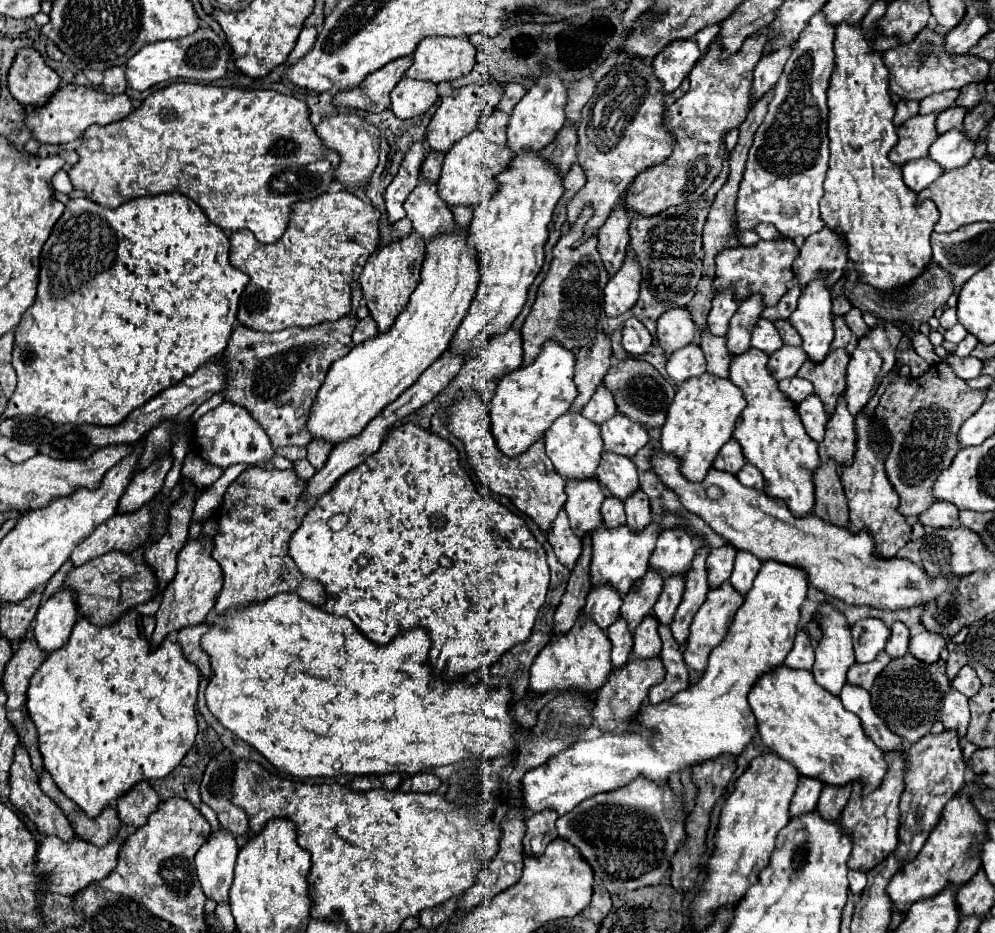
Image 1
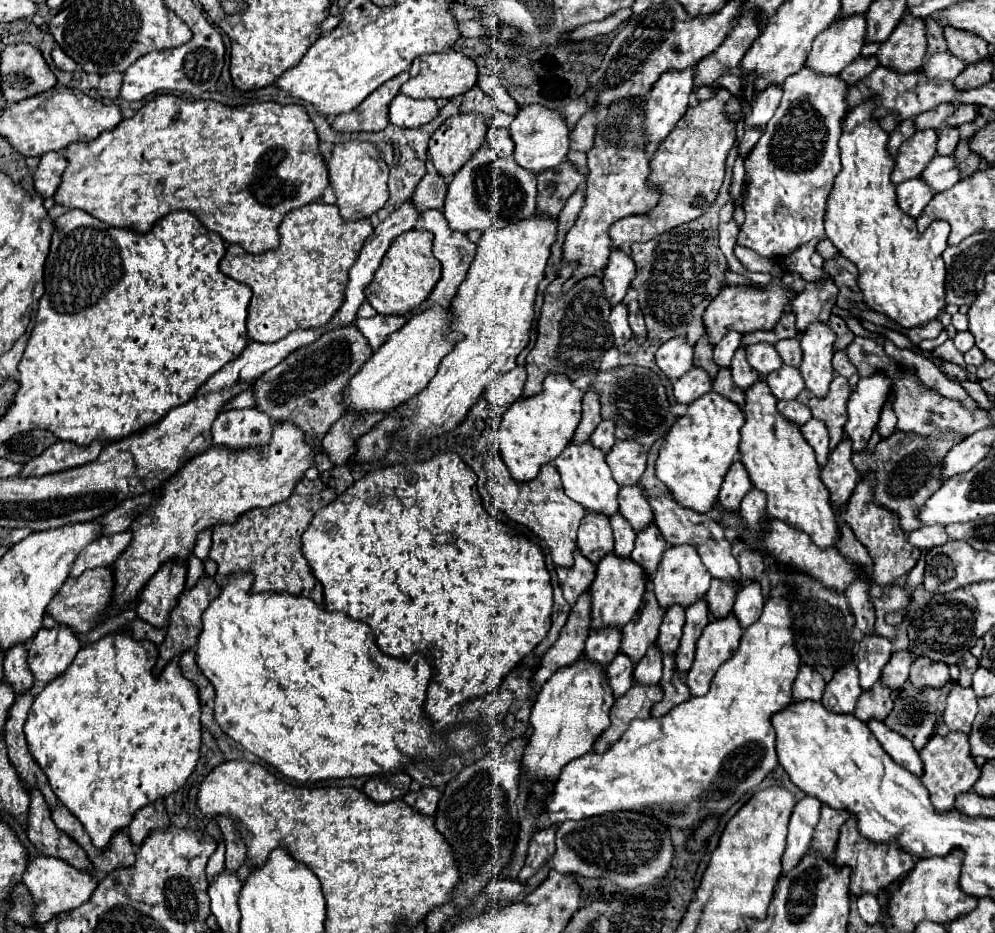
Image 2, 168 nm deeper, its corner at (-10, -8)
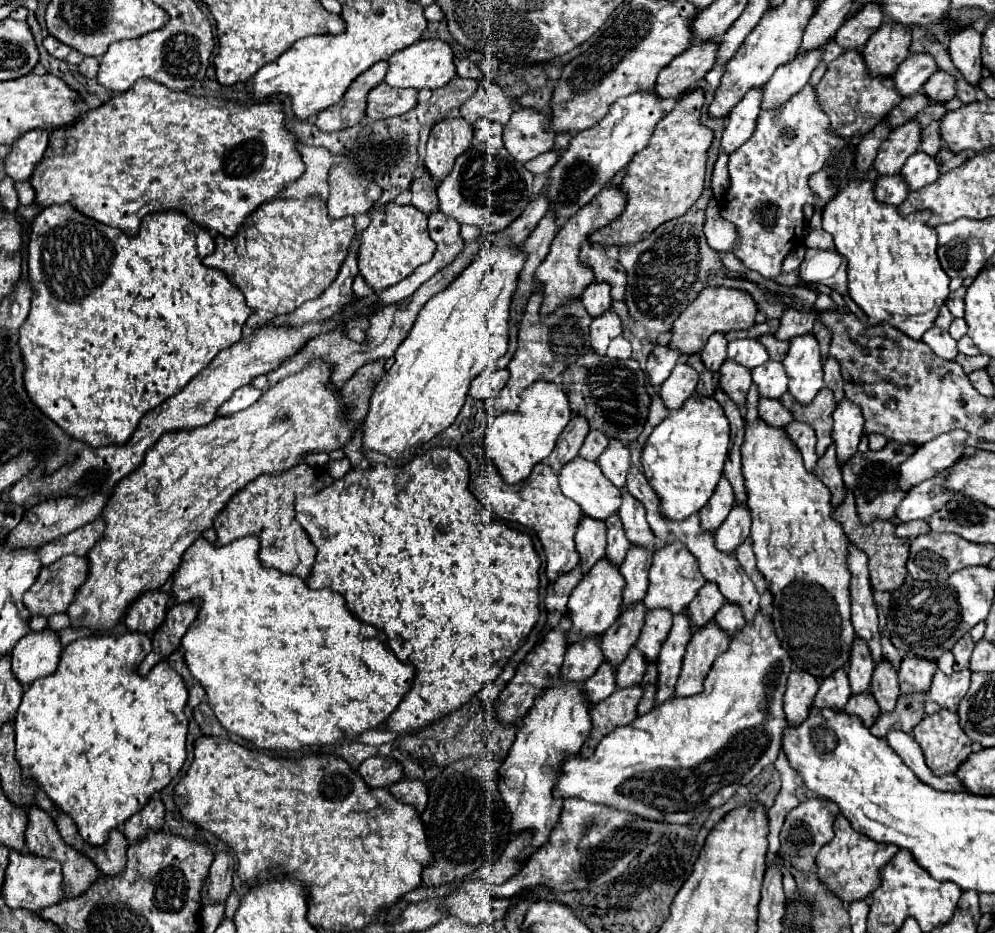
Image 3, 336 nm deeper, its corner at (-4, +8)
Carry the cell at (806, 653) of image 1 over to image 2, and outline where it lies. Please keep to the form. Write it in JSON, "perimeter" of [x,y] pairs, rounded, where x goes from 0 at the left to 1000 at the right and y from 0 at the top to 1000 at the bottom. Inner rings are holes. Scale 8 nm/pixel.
{"perimeter":[[[805,716],[797,733],[797,752],[807,752],[807,750],[823,752],[827,740],[829,740],[829,731],[823,725],[823,720],[819,720],[817,716]]]}

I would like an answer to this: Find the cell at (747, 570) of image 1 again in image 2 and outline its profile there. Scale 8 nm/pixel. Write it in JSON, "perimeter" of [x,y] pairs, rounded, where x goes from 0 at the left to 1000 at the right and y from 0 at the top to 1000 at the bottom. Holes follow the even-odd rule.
{"perimeter":[[[759,624],[747,628],[747,635],[741,635],[737,656],[739,656],[739,662],[741,662],[741,667],[747,675],[765,660],[767,647],[769,645],[767,645],[767,639],[765,639],[765,630]]]}

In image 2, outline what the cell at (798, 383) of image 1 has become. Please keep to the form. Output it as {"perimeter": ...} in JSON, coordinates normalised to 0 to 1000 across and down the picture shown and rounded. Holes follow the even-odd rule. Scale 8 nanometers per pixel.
{"perimeter":[[[799,429],[793,431],[781,431],[781,439],[799,457],[807,457],[811,450],[815,450],[815,442],[811,442],[811,437],[799,433]]]}

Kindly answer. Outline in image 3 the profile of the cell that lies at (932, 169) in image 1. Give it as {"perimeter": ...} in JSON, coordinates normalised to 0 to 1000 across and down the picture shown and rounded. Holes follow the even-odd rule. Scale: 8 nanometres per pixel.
{"perimeter":[[[906,186],[883,189],[881,199],[879,199],[879,212],[897,221],[906,221],[912,214],[914,206],[916,206],[914,197],[910,197],[910,191]]]}

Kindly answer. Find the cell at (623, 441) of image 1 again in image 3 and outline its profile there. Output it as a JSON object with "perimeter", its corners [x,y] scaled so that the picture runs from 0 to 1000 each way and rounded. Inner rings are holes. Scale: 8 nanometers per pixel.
{"perimeter":[[[612,472],[612,478],[602,489],[600,495],[602,495],[606,508],[620,523],[628,521],[628,510],[630,510],[630,504],[634,499],[634,482],[632,482],[632,478],[628,474],[624,474],[624,472]]]}

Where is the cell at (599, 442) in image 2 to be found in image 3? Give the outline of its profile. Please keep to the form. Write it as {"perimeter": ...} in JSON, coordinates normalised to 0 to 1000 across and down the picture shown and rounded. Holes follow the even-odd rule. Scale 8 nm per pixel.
{"perimeter":[[[594,461],[590,467],[588,467],[588,474],[582,482],[582,489],[584,491],[592,491],[592,493],[600,493],[602,487],[610,480],[610,474],[612,469],[606,467],[606,463],[600,463],[600,461]]]}

